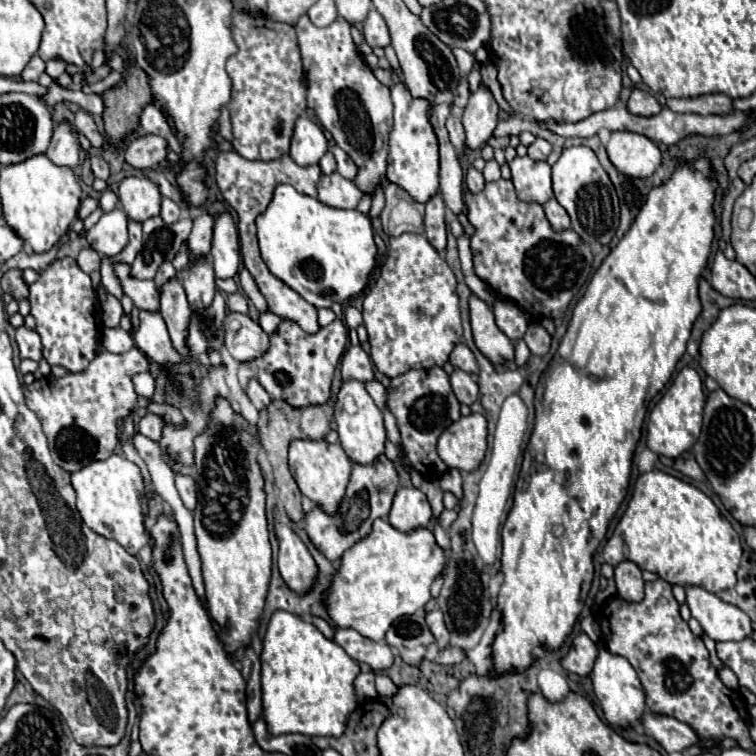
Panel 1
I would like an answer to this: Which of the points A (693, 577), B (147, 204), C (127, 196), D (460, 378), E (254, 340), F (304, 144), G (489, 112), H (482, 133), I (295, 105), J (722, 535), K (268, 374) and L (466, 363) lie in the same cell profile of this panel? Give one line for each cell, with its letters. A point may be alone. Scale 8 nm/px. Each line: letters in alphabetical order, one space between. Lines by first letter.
A J
B C
D
E
F
G H
I
K
L

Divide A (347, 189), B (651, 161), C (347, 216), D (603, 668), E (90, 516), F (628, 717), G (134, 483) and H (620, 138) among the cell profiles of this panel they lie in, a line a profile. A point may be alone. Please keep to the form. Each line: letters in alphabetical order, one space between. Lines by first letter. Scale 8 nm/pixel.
A
B H
C
D F
E G

